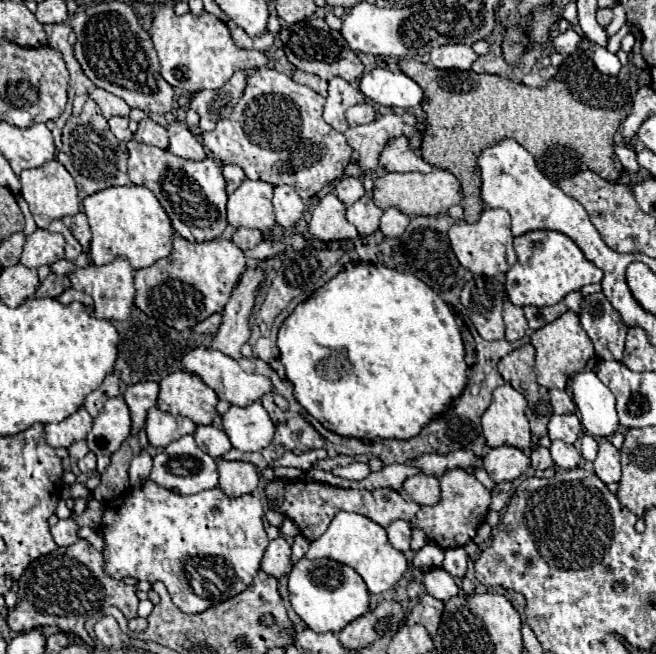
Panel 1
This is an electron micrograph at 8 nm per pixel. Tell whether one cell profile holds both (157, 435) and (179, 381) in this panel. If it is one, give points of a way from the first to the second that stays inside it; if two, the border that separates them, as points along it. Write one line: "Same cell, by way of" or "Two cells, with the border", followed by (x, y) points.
Two cells, with the border (157, 407), (162, 412), (167, 412), (174, 416), (185, 416), (192, 420), (197, 427)

